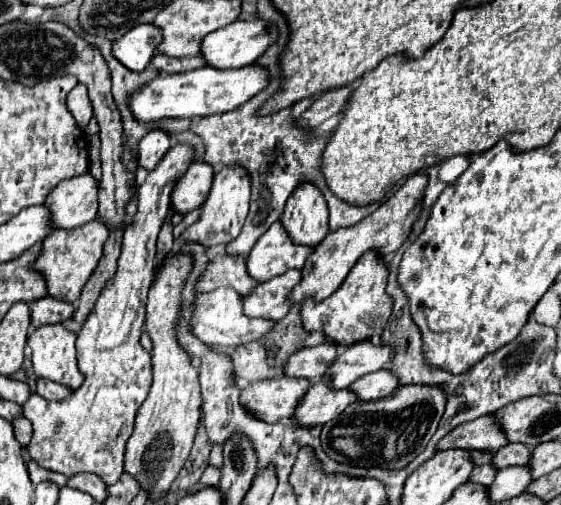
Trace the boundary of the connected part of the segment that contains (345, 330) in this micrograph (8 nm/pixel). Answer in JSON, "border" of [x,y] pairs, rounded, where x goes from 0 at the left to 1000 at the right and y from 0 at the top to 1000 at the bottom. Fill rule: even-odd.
{"border":[[[654,497],[640,509],[636,525],[622,537],[611,564],[583,592],[561,596],[547,592],[540,600],[537,632],[540,648],[547,655],[572,651],[583,671],[611,683],[611,679],[633,679],[643,671],[658,671],[665,663],[679,663],[690,632],[701,616],[697,584],[690,580],[690,552],[693,552],[693,529],[683,521],[683,509],[672,497]]]}

